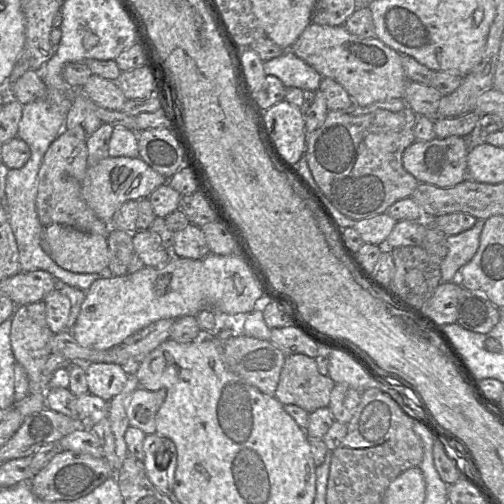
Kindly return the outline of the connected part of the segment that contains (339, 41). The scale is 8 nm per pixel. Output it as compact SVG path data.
M311 22L289 49L323 77L341 84L360 106L391 99L404 99L409 82L402 56L379 38L361 38L349 33L343 25L326 26Z

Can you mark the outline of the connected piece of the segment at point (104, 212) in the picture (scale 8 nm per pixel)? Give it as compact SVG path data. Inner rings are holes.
M111 157L100 160L87 168L82 182L81 194L87 205L105 223L111 225L120 206L128 200L139 200L148 196L169 179L154 171L140 157Z

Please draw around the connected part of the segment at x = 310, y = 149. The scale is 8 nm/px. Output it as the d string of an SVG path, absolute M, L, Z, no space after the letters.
M406 106L404 109L398 112L378 109L374 112L363 115L352 115L343 111L329 110L322 126L316 129L314 132L307 134L305 156L307 158L307 163L313 178L331 204L344 216L355 221L370 218L375 215L385 213L386 210L397 200L411 197L419 182L412 174L404 169L402 155L404 150L417 140L414 133L417 117L418 116L416 113L409 106Z

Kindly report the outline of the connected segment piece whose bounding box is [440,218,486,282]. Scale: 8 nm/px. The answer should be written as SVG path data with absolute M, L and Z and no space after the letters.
M479 218L470 229L447 236L447 254L440 263L441 282L457 281L459 270L472 259L479 248L485 220Z

